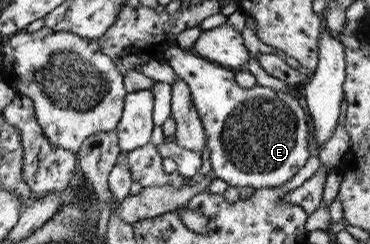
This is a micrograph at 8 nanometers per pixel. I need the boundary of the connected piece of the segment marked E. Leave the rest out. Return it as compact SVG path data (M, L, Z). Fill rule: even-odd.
M179 45L167 49L164 57L176 76L191 90L195 108L207 135L211 169L215 171L216 178L223 179L238 189L253 187L257 190L285 184L306 163L312 144L310 123L297 98L259 85L251 89L242 89L237 85L235 73L231 68L222 67L196 53L181 49Z

